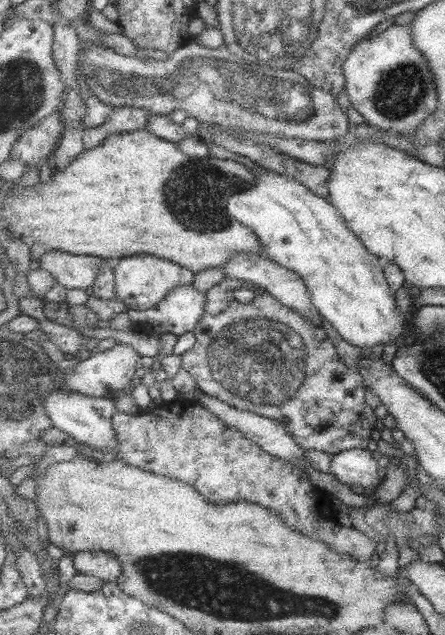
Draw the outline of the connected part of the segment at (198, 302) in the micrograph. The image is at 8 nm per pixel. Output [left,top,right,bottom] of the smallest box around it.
[129,286,208,335]

